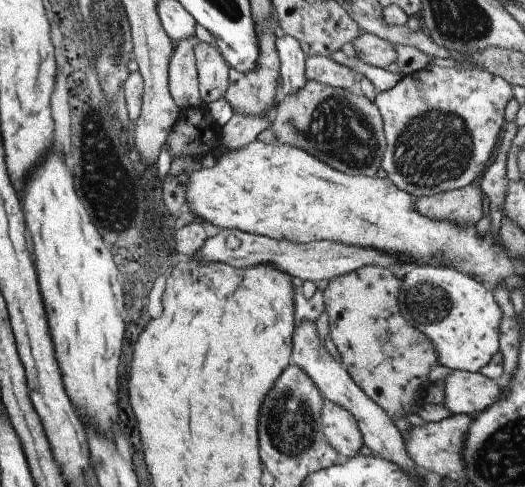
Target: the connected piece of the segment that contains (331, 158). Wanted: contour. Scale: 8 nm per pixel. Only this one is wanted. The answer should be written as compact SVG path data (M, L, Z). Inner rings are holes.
M307 80L305 87L293 95L277 99L271 112L271 127L279 144L304 149L333 169L347 175L375 177L387 149L383 119L376 103L365 95L356 95L345 88Z

